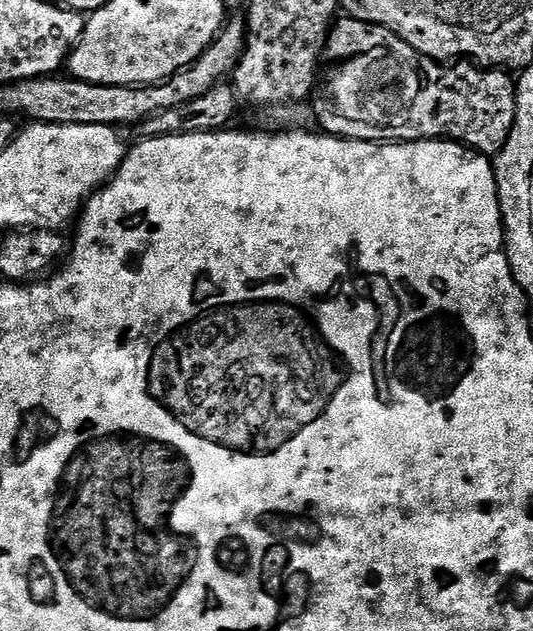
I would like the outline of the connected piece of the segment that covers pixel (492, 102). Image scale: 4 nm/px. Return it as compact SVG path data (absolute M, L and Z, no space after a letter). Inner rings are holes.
M340 17L327 35L325 58L331 61L331 67L325 70L327 82L318 83L309 106L315 109L316 120L324 126L320 127L336 138L380 144L447 139L461 142L481 154L494 156L507 142L515 123L517 82L506 69L483 69L470 61L459 60L454 63L455 70L450 70L447 67L450 65L418 54L408 42L384 26L374 26L360 18Z

